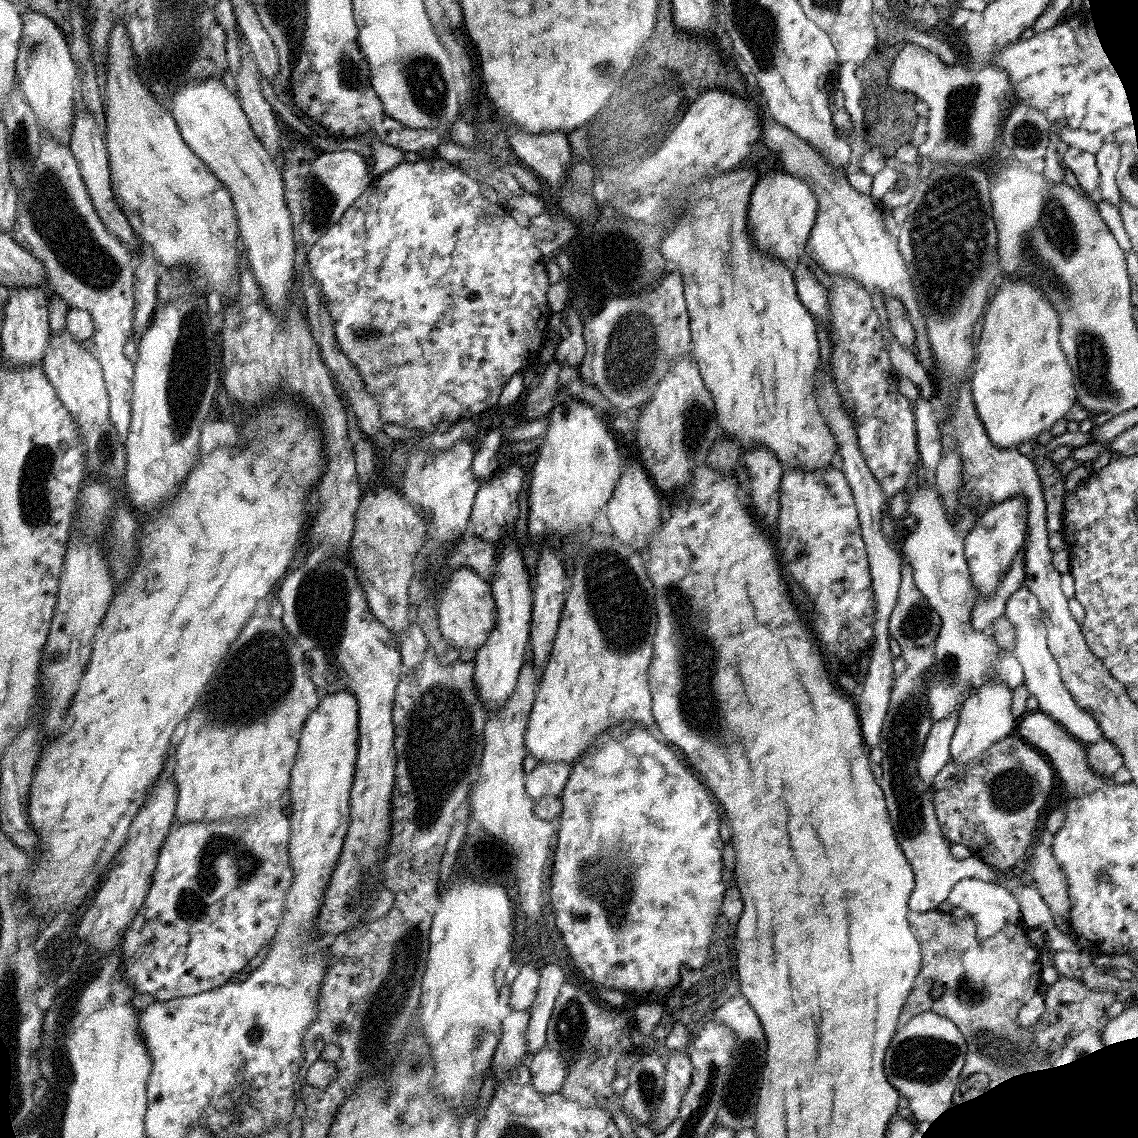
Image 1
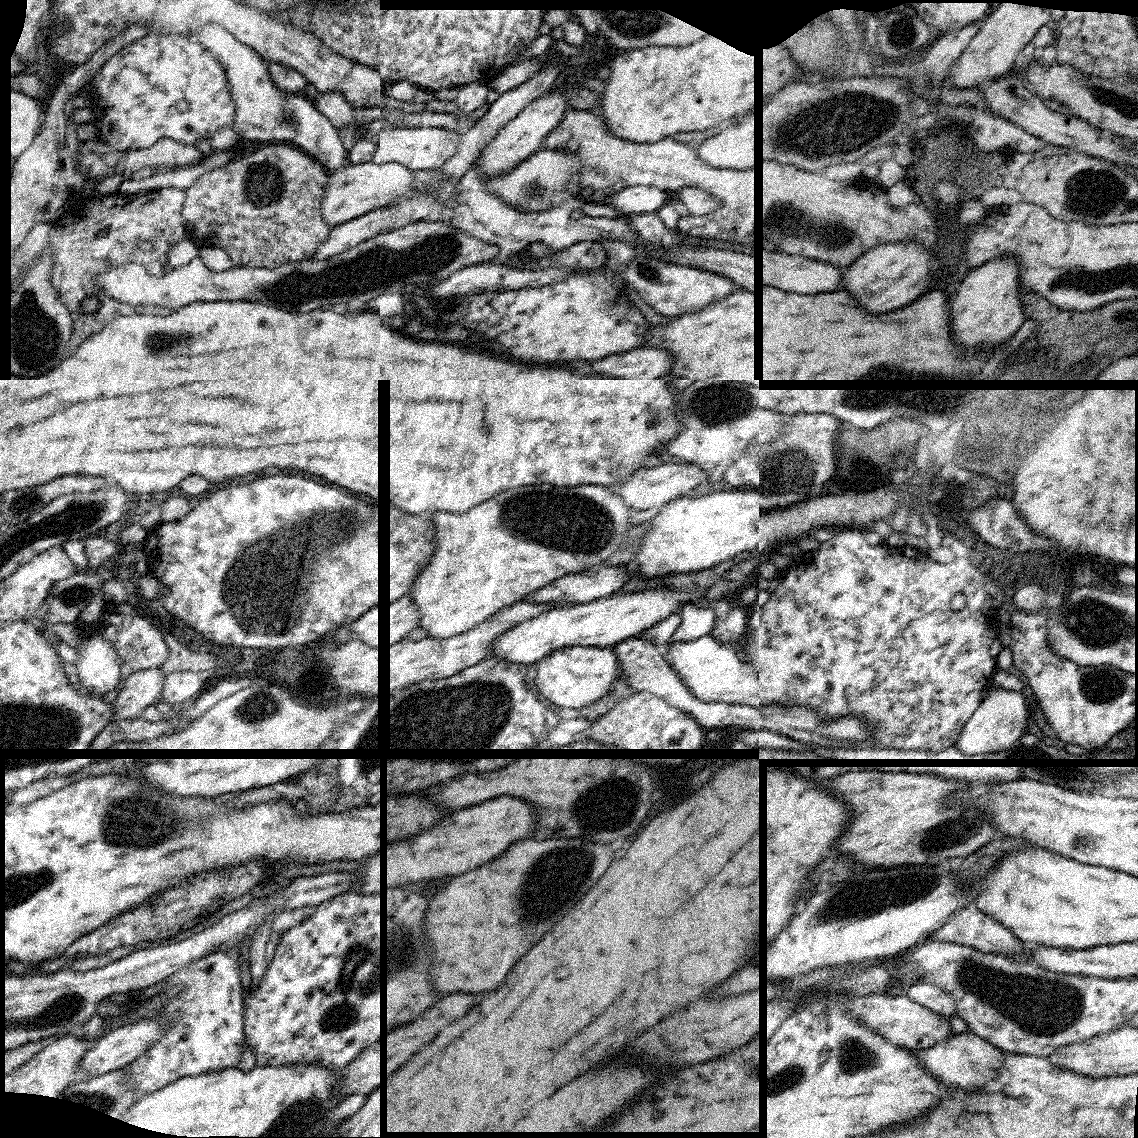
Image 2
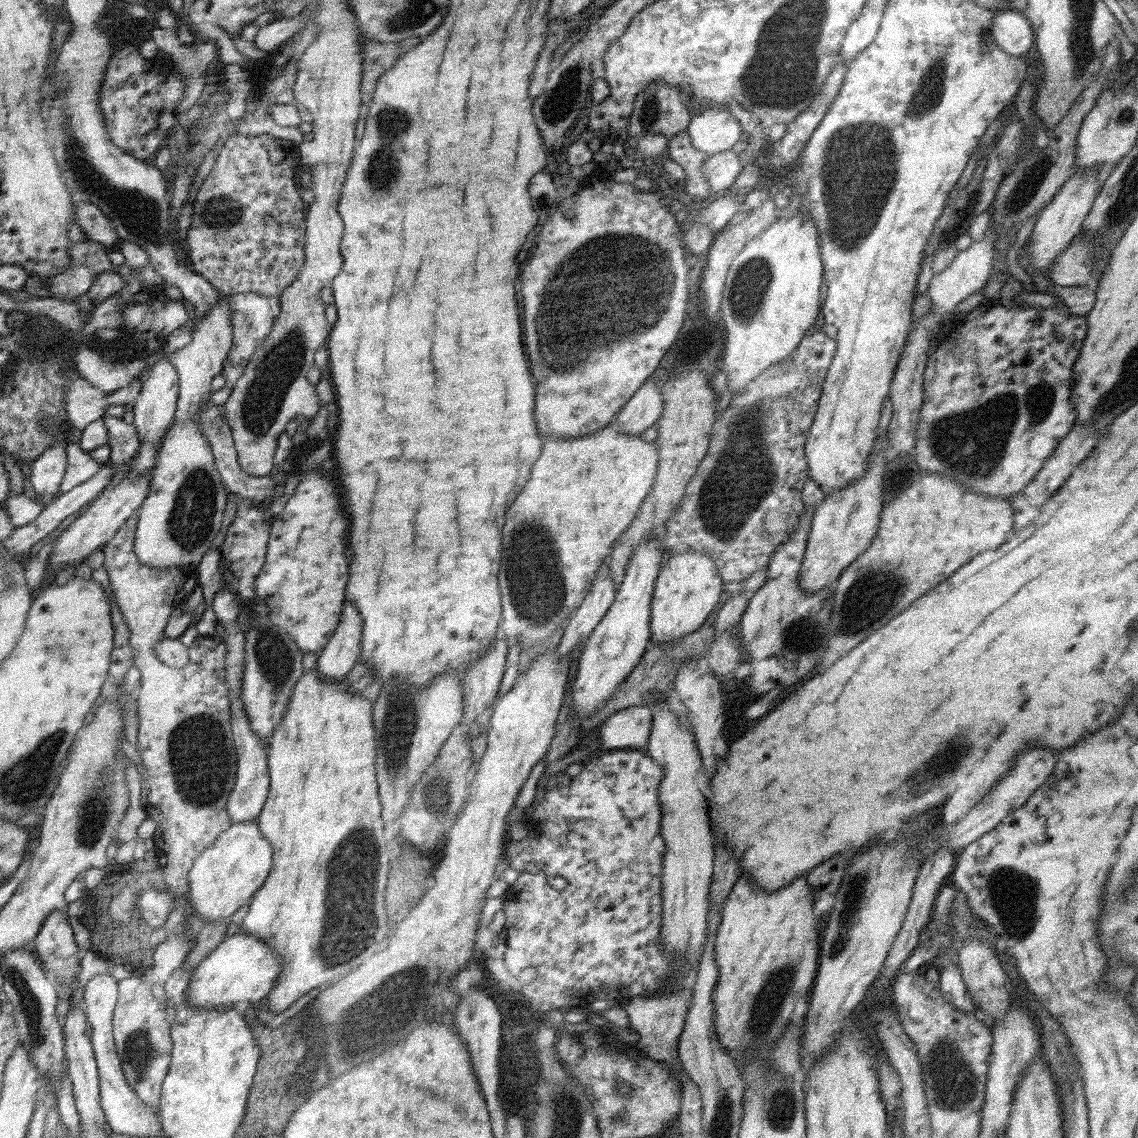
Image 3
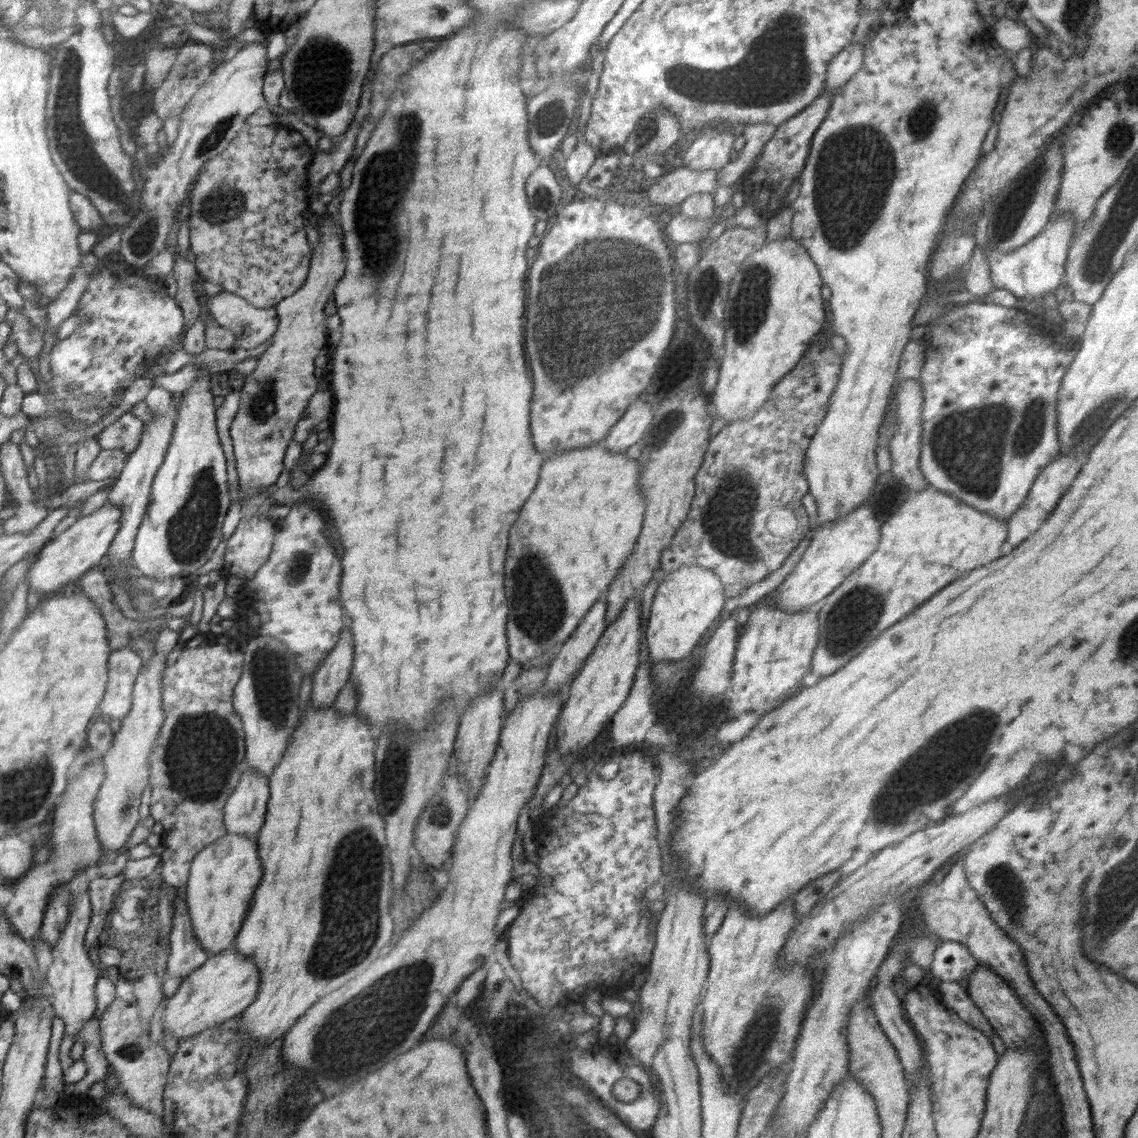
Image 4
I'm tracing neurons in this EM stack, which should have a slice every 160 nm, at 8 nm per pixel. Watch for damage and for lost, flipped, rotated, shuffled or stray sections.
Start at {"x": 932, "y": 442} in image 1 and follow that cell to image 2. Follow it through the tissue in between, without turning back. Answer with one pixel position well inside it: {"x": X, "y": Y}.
{"x": 641, "y": 200}

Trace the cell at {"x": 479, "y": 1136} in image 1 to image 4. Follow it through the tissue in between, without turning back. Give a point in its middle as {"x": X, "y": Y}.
{"x": 750, "y": 45}

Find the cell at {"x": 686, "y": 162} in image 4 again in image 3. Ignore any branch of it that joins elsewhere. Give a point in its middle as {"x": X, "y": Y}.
{"x": 714, "y": 130}

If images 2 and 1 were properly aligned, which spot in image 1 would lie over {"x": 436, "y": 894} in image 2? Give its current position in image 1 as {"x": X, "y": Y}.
{"x": 276, "y": 777}

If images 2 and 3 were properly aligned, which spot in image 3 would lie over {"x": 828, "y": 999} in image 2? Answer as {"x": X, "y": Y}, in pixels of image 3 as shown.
{"x": 963, "y": 864}

